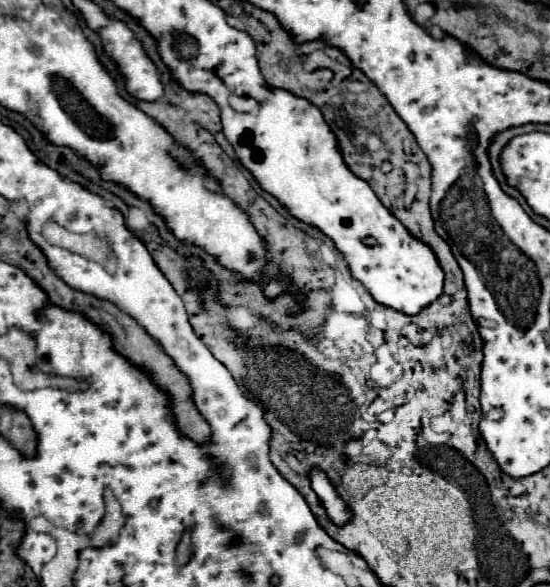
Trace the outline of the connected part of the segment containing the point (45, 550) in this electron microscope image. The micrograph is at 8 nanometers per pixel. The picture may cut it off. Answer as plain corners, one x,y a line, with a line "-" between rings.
27,526
24,528
24,538
18,544
16,556
32,568
34,564
42,566
48,563
56,552
57,544
52,536
46,533
37,533

